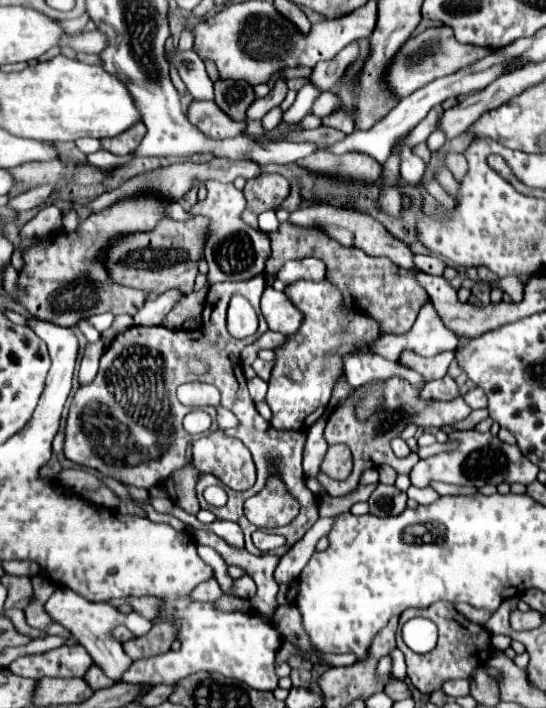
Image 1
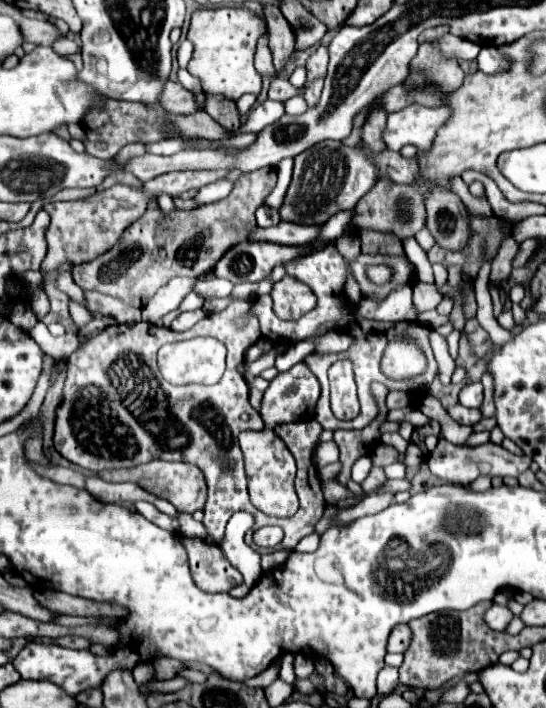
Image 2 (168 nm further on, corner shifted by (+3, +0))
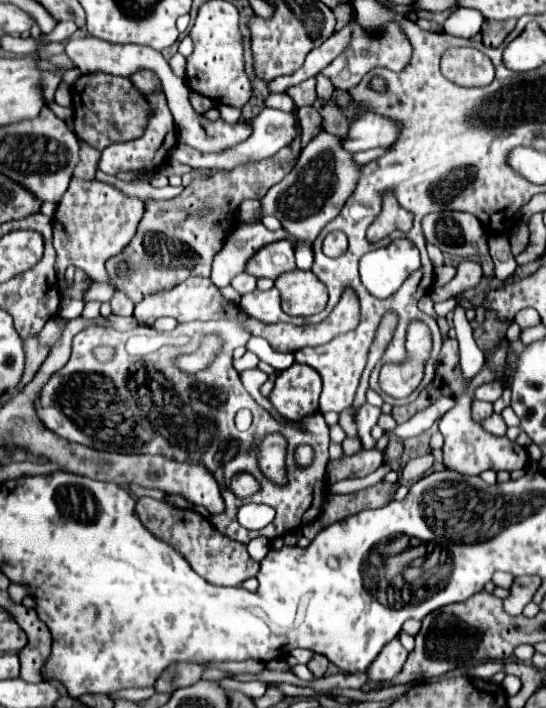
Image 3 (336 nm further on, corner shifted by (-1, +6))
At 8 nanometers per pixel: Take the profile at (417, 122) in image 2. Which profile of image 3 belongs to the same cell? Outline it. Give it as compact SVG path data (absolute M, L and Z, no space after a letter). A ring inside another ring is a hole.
M362 114L352 120L348 126L346 138L342 138L342 148L350 154L370 150L370 148L388 148L390 142L396 142L398 126L390 118L378 114Z

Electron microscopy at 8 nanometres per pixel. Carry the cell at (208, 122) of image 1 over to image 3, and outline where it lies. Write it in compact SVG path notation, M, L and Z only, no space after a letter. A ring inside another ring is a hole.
M138 70L138 74L132 74L130 80L134 82L136 90L140 90L142 94L152 94L160 86L158 76L152 70L150 72L148 70Z

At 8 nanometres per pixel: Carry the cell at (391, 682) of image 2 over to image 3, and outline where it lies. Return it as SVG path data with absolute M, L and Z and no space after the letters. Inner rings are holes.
M394 638L394 642L388 642L382 648L382 654L378 654L378 658L370 664L368 678L376 682L392 680L402 670L402 662L406 662L406 656L408 652L400 644L400 638Z

